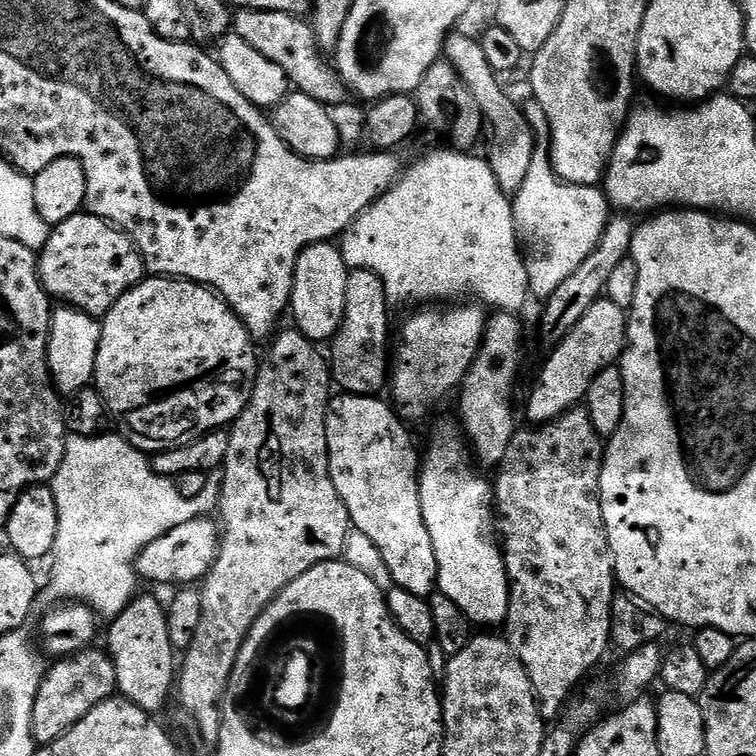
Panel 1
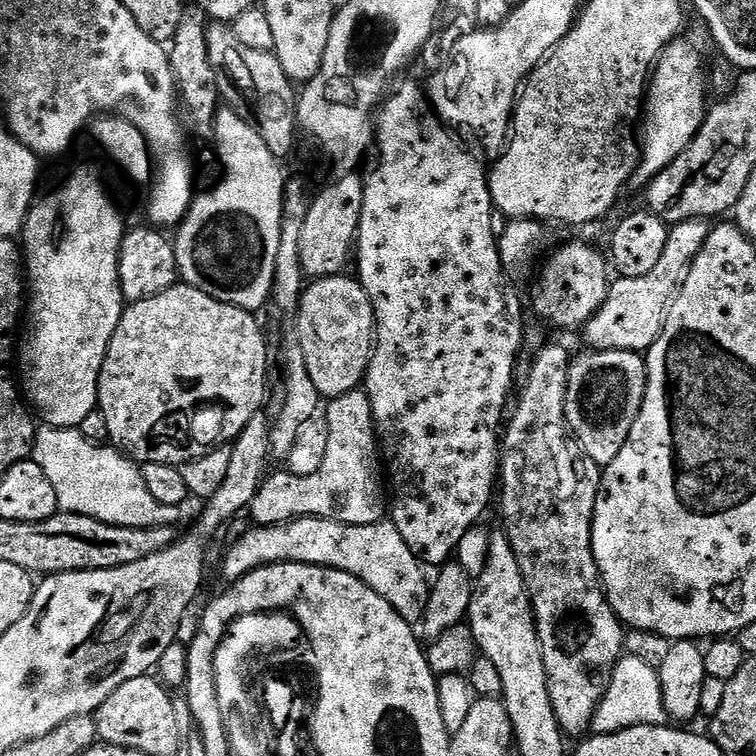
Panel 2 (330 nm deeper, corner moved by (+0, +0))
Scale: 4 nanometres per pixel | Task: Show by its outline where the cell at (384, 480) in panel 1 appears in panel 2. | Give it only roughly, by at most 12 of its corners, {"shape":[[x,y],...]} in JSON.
{"shape":[[367,391],[327,404],[316,472],[269,475],[253,525],[385,519],[386,476]]}

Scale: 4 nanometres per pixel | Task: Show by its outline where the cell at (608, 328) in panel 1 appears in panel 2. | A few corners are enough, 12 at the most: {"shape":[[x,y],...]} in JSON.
{"shape":[[671,225],[642,278],[611,281],[582,329],[594,352],[647,353],[709,231]]}

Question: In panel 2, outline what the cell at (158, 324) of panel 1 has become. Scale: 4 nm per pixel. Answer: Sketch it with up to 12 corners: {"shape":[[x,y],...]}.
{"shape":[[183,282],[128,304],[111,443],[177,466],[265,407],[253,313]]}

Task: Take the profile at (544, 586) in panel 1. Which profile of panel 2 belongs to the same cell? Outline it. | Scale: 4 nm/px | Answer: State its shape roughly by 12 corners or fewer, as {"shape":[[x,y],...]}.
{"shape":[[545,343],[502,432],[498,504],[565,737],[625,625],[592,549],[601,465]]}

